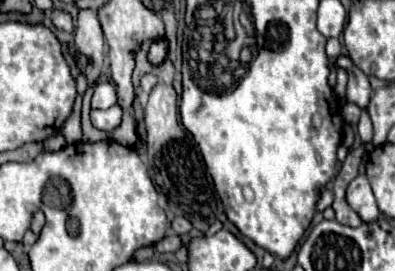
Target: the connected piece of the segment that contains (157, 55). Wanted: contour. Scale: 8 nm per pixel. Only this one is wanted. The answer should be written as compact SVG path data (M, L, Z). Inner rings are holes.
M166 40L154 42L154 44L150 46L150 52L148 52L148 60L150 60L152 64L160 64L160 62L166 58L166 52L168 52Z

